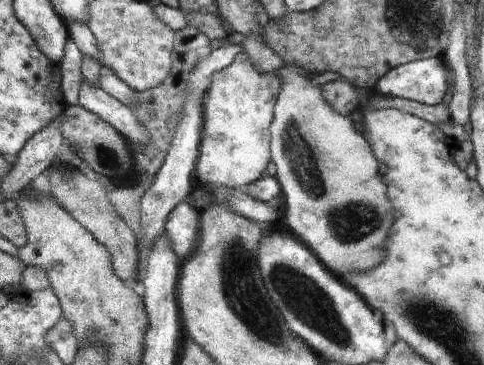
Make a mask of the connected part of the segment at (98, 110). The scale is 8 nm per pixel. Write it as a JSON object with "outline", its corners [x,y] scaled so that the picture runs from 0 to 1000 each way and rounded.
{"outline":[[[171,236],[161,255],[161,285],[227,334],[267,384],[298,400],[310,389],[306,356],[285,334],[275,301],[205,236]]]}

